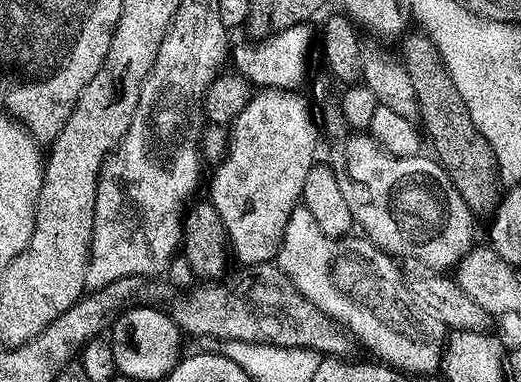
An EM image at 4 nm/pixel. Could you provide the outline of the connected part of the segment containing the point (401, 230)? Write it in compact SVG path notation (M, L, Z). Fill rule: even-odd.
M350 131L347 134L338 145L338 157L342 160L342 194L344 203L348 203L348 211L352 211L355 226L359 230L362 228L370 236L369 244L391 258L407 257L410 261L419 261L420 264L427 265L430 268L427 270L430 271L453 270L475 244L476 217L471 213L468 203L464 203L460 191L456 191L445 169L433 156L394 157L365 132Z

